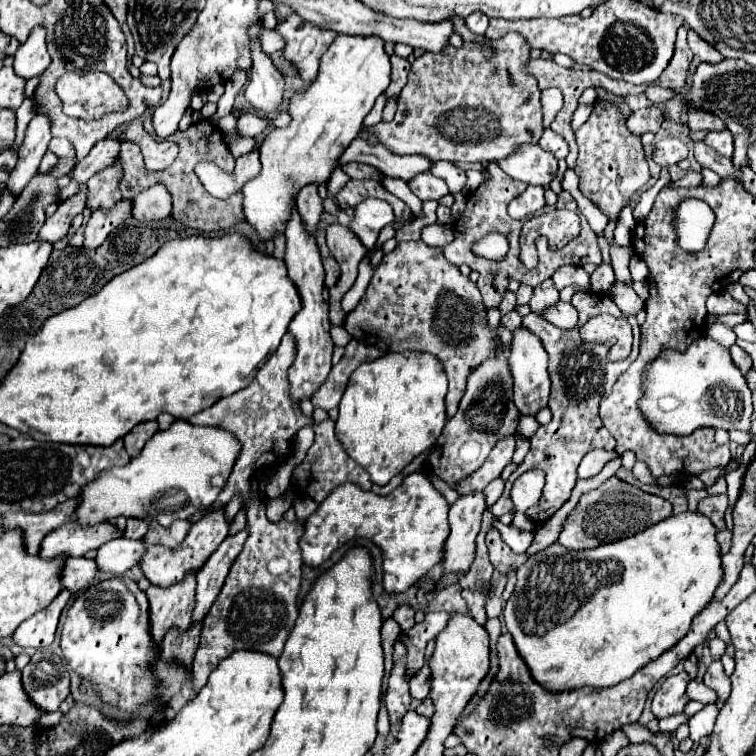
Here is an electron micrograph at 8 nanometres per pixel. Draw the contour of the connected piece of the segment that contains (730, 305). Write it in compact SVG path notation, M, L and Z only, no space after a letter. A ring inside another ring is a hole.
M726 290L724 292L718 292L714 296L708 298L706 302L708 306L708 314L714 314L714 316L722 316L722 314L736 314L736 312L748 312L748 306L734 300Z

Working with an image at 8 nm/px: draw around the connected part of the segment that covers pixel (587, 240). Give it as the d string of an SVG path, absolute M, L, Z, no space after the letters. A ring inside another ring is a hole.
M582 216L582 234L574 240L570 240L566 244L566 254L556 254L556 258L542 258L540 264L534 268L534 274L550 274L550 268L558 270L564 264L600 264L602 256L600 256L600 248L596 244L596 234L590 230L588 220Z

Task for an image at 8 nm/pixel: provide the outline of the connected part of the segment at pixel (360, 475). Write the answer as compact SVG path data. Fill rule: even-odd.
M330 418L324 420L324 422L320 422L316 426L314 444L310 446L310 450L308 450L306 458L302 460L302 464L296 466L296 470L292 474L292 482L296 484L296 488L300 492L310 494L318 502L322 502L336 486L346 484L346 482L356 482L362 490L370 490L370 486L372 486L370 476L366 476L366 470L362 466L358 466L354 460L350 460L350 456L346 454L342 442L336 438L336 434L334 434L334 422Z

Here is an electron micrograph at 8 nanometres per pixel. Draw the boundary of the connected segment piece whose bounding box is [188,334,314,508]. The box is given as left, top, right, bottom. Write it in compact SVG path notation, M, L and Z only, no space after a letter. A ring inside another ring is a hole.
M286 334L278 346L278 350L264 362L264 366L254 376L252 384L232 396L226 396L218 400L214 406L190 416L188 420L192 424L206 424L206 426L220 426L230 432L234 432L242 440L242 452L234 464L234 472L230 474L230 480L226 488L220 492L218 500L212 504L212 508L226 506L230 498L236 492L242 492L244 498L248 498L250 480L252 474L264 466L272 468L280 464L290 454L290 438L302 428L312 424L312 418L306 418L300 412L300 406L286 396L286 368L290 366L290 360L294 358L294 340L290 340L290 334Z

